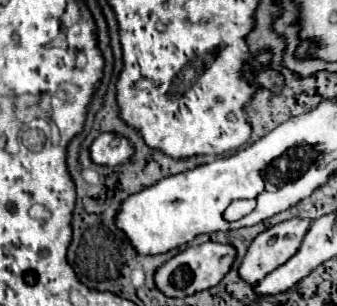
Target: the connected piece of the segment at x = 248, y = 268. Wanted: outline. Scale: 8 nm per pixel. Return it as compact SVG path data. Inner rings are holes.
M292 218L292 220L280 222L280 224L264 230L262 234L258 234L252 240L252 244L238 268L240 278L244 278L244 282L254 286L266 274L270 274L272 270L282 266L300 248L300 242L308 230L308 224L310 224L310 220Z

